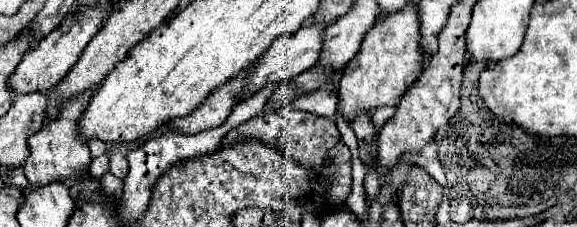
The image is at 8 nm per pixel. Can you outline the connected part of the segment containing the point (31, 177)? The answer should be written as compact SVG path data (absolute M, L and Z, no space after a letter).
M87 90L81 96L77 96L75 100L65 102L61 106L61 116L57 120L45 122L45 126L29 138L31 156L27 158L23 170L25 170L25 176L27 176L31 188L33 186L41 188L41 186L47 186L51 182L73 182L79 176L89 172L89 164L91 164L89 146L83 144L83 140L79 140L79 136L77 136L77 120L81 118L85 106L89 104L93 92L95 90Z

